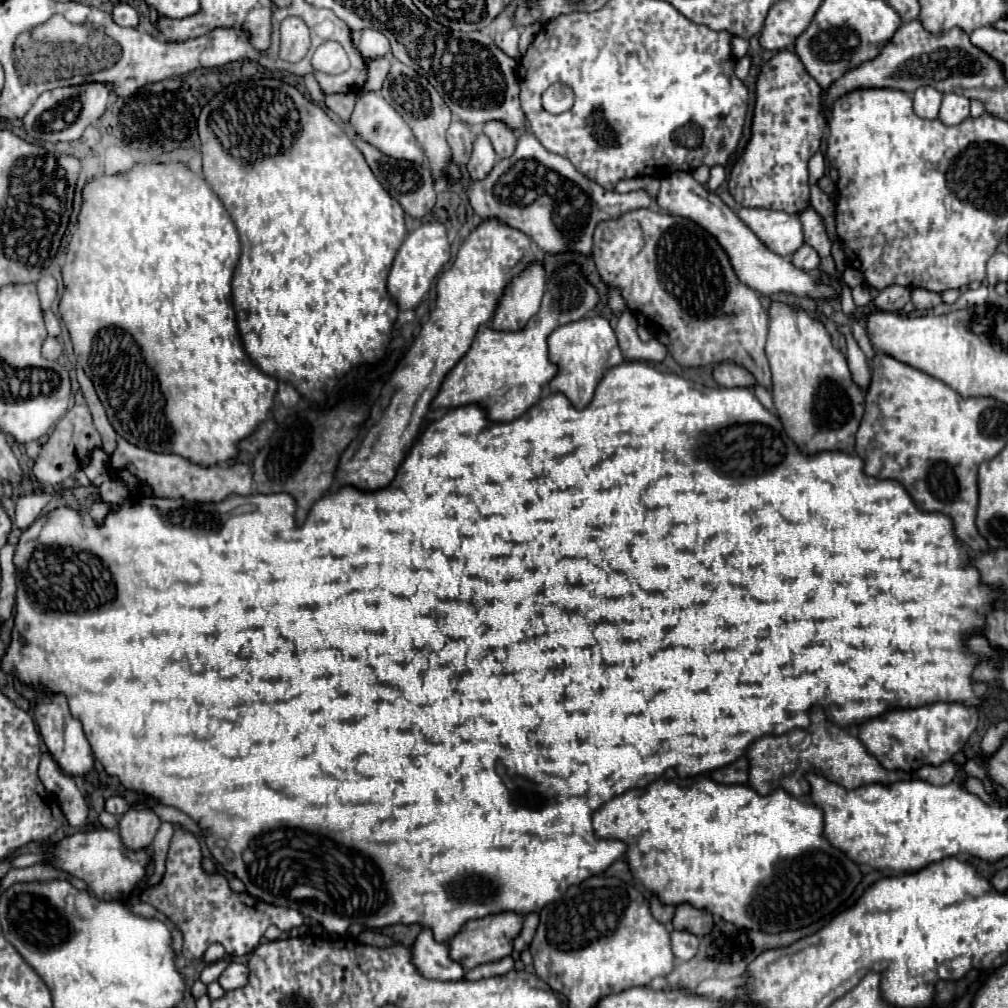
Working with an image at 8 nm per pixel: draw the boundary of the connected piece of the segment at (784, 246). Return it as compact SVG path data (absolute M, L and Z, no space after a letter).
M739 208L737 216L769 250L779 256L791 256L805 244L799 216L757 208Z

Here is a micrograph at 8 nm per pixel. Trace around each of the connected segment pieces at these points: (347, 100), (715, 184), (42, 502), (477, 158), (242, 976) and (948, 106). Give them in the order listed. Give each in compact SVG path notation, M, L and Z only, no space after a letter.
M349 92L349 94L329 94L329 96L325 96L325 104L343 122L349 122L349 116L351 116L353 106L355 106L355 94L353 92Z
M717 165L710 168L710 177L707 182L707 188L710 191L715 191L726 181L726 172L723 166Z
M41 492L41 494L31 494L31 496L21 496L17 500L17 512L15 512L15 524L23 530L29 524L33 524L39 516L39 512L47 506L49 500L57 498L57 494Z
M479 132L473 142L471 158L467 162L467 172L469 172L471 180L483 180L491 172L495 162L497 162L497 154L495 154L489 138L483 132Z
M231 962L229 968L219 978L219 984L225 990L243 988L247 982L249 982L249 966L247 964L241 964L241 962Z
M945 94L939 110L939 120L945 126L955 126L965 118L969 118L969 100L959 94Z

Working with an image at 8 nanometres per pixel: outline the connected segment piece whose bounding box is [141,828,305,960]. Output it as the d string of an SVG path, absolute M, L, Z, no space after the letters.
M177 828L171 838L163 882L145 888L141 896L143 902L163 912L173 922L173 926L183 934L183 956L187 960L203 958L205 950L213 942L223 944L231 958L241 958L259 946L263 932L271 924L275 924L279 930L291 930L305 922L301 912L297 912L295 908L265 904L249 896L247 892L233 892L223 874L205 874L201 870L201 858L203 854L199 840L191 832Z

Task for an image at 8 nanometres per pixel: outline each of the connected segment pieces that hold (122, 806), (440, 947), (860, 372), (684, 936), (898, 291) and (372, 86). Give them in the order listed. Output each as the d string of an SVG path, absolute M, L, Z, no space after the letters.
M111 796L105 800L105 810L115 816L123 816L129 810L129 804L121 796Z
M425 928L413 950L413 964L419 968L419 972L425 978L433 980L461 980L465 976L465 968L451 960L449 956L449 944L447 942L435 942L433 932Z
M839 326L839 332L841 332L841 336L845 336L845 342L847 342L847 360L849 360L851 376L859 388L867 390L869 382L871 382L871 368L867 364L867 358L861 352L861 348L857 346L849 326Z
M671 932L671 944L673 944L673 954L679 960L691 960L697 954L699 948L699 938L691 932Z
M893 284L893 286L887 286L885 290L879 292L879 296L875 298L875 306L881 312L897 312L897 310L903 310L903 306L909 298L911 298L909 288Z
M375 58L369 62L369 78L365 82L365 90L379 90L383 86L383 80L389 74L389 58Z

